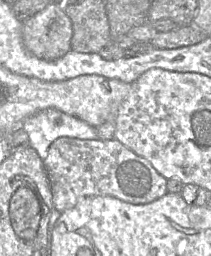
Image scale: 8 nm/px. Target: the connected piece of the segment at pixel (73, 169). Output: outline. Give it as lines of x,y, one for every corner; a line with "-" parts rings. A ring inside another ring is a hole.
60,137
52,142
43,162
51,186
53,206
61,213
90,196
112,196
133,204
146,204
168,193
167,179
149,161
116,139

